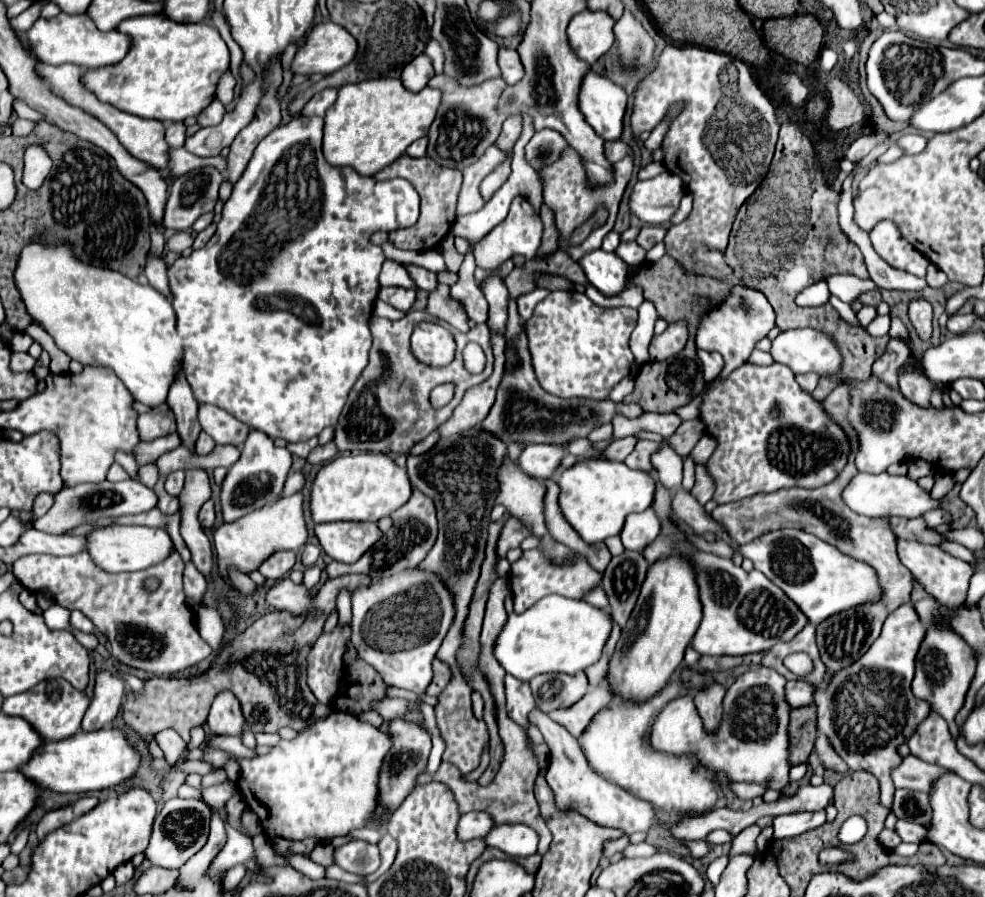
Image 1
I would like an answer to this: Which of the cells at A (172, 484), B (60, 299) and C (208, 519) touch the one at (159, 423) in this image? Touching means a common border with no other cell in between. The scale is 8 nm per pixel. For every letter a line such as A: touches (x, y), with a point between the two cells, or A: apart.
A: apart
B: touches (158, 405)
C: apart

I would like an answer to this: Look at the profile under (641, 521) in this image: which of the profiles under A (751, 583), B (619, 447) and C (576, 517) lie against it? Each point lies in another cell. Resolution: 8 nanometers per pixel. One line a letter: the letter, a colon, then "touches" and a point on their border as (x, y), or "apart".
A: touches (649, 542)
B: apart
C: touches (632, 513)

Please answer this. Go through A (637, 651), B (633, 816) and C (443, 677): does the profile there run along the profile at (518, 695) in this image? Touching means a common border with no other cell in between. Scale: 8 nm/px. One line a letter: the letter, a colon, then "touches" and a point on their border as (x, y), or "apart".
A: apart
B: touches (529, 714)
C: apart

